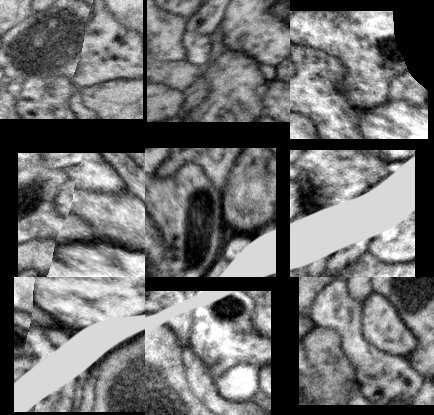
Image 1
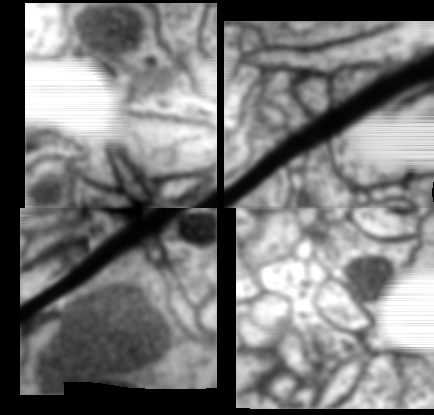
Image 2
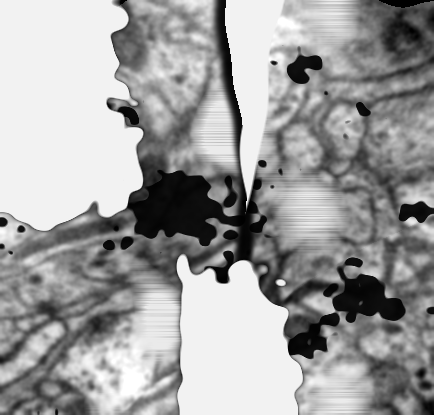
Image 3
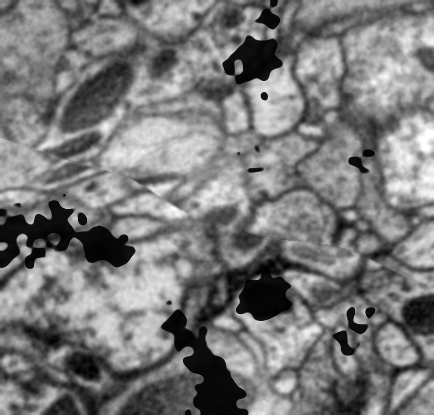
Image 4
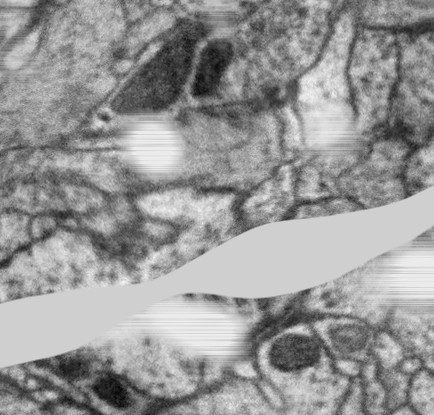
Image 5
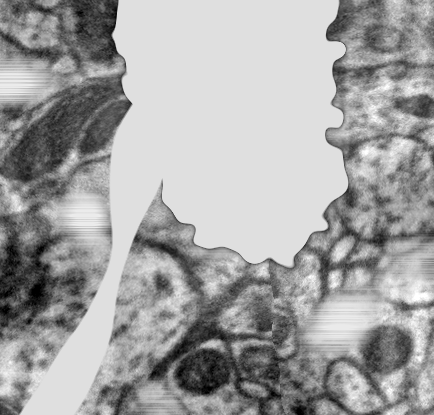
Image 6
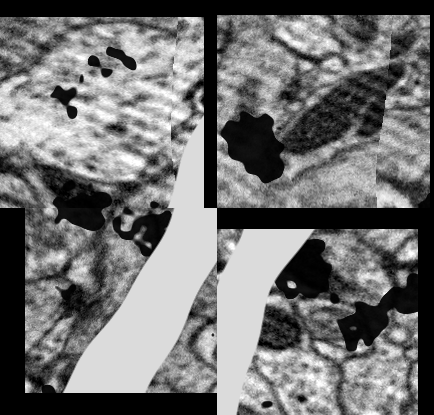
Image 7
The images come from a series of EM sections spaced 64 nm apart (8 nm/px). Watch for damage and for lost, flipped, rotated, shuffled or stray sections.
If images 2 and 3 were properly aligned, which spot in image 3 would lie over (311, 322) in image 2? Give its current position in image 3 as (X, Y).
(430, 393)

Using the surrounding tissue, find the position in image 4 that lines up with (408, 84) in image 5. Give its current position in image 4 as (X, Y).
(357, 74)

